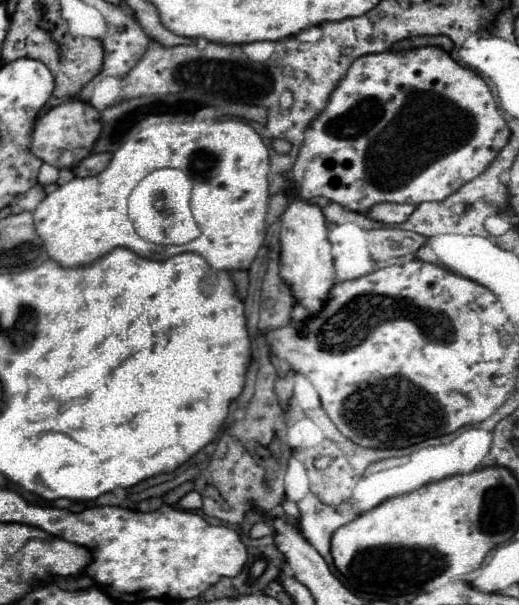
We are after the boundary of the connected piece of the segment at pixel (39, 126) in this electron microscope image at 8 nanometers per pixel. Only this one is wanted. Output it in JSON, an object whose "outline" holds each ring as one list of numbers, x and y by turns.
{"outline":[[68,100,60,106,46,110,36,120,32,132,32,150,40,160,56,168,72,168,72,164,84,160,90,154,94,142,100,136,100,128,100,112,96,108,80,100]]}

